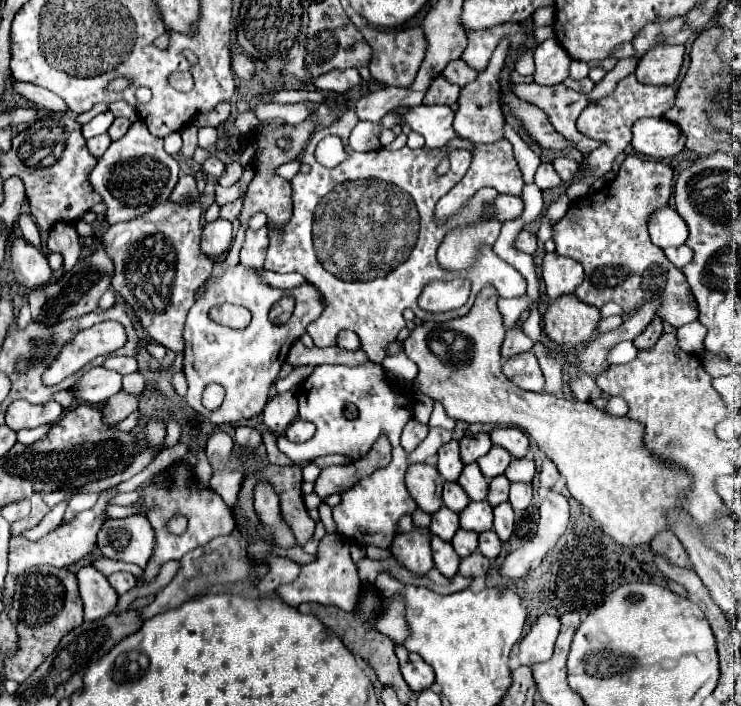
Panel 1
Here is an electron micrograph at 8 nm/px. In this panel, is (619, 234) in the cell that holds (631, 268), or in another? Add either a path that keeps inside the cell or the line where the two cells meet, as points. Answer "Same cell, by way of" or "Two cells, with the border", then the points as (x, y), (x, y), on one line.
Same cell, by way of (627, 251)

